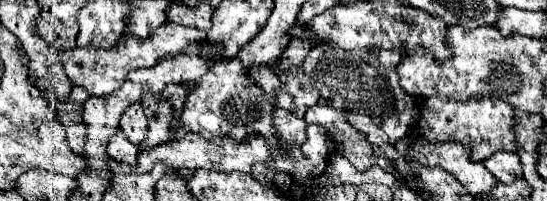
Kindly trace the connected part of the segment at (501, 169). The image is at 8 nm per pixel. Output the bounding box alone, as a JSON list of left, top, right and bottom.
[484,152,522,184]

